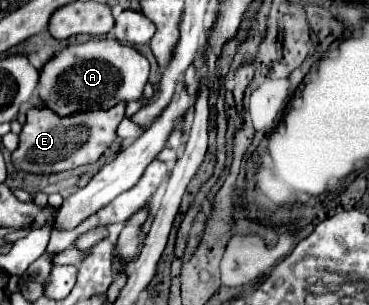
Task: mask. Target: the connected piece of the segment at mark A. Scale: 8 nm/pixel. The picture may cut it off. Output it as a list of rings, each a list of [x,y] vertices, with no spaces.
[[[90,39],[84,43],[70,43],[62,51],[56,51],[40,69],[40,79],[36,87],[36,95],[30,105],[36,109],[48,107],[54,109],[60,117],[68,117],[70,113],[86,111],[86,109],[112,109],[116,103],[140,101],[146,79],[150,73],[150,63],[144,55],[140,55],[132,45],[122,45],[116,39]]]

